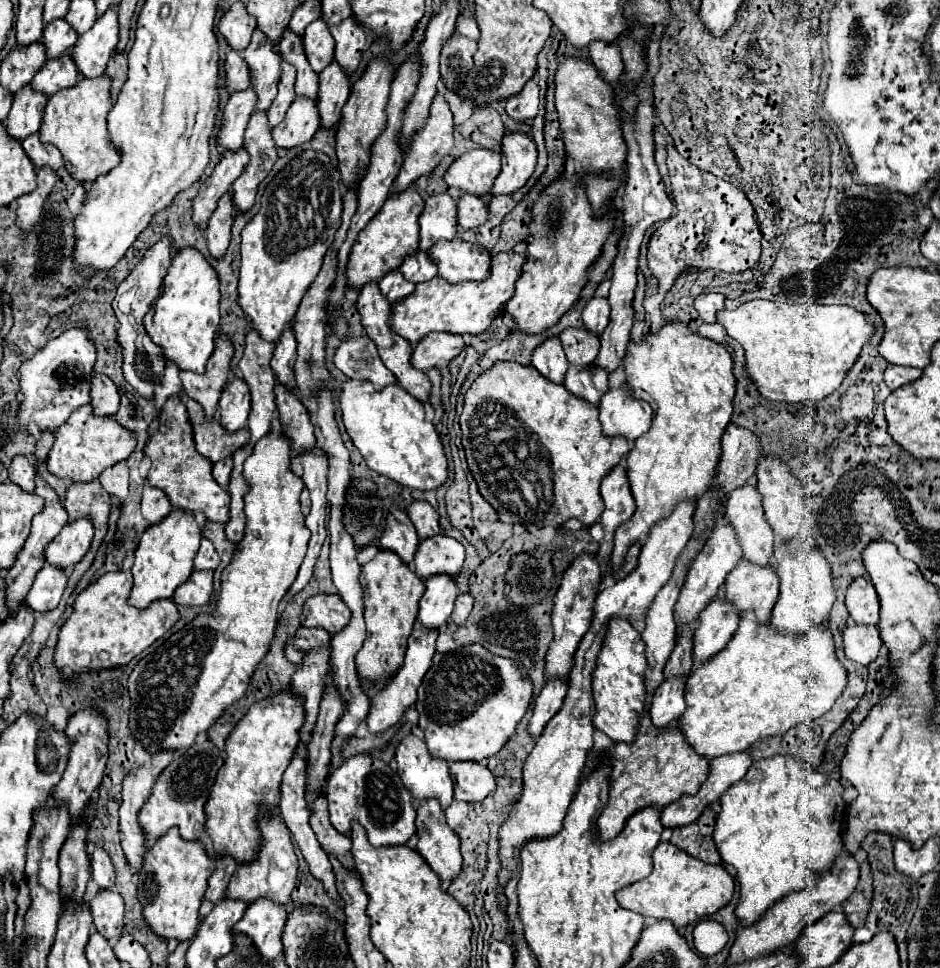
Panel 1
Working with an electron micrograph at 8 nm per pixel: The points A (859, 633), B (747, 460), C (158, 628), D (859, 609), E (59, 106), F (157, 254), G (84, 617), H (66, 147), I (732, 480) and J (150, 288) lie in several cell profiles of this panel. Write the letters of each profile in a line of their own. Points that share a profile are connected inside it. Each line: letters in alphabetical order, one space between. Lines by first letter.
A
B I
C G
D
E H
F J

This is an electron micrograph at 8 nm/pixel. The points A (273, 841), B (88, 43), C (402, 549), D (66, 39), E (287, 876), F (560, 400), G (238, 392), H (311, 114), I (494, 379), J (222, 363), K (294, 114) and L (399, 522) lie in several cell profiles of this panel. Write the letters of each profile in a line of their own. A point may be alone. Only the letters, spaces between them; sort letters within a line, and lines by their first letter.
A E
B
C L
D
F I
G
H K
J

